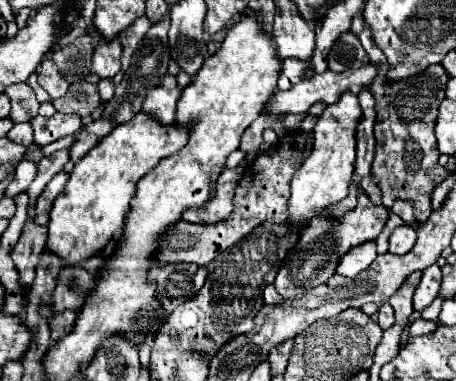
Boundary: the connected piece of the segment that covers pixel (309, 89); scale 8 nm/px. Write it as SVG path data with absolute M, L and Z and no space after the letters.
M373 65L361 69L349 69L343 73L325 71L315 75L311 81L299 81L295 87L287 91L277 91L269 101L271 115L287 115L287 113L305 113L313 103L335 103L347 89L351 93L359 93L363 85L369 85L377 69Z

